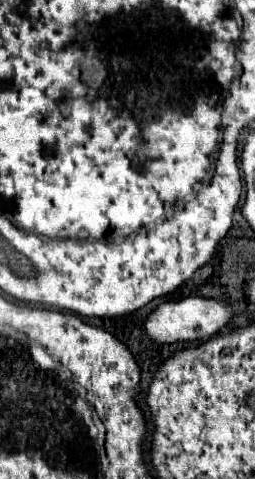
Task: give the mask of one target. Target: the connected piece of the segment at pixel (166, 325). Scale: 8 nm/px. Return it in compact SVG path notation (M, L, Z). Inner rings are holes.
M189 296L177 302L163 302L155 310L149 312L143 330L149 340L157 344L171 344L171 342L193 342L193 340L209 340L221 328L225 328L231 320L231 308L225 302Z

